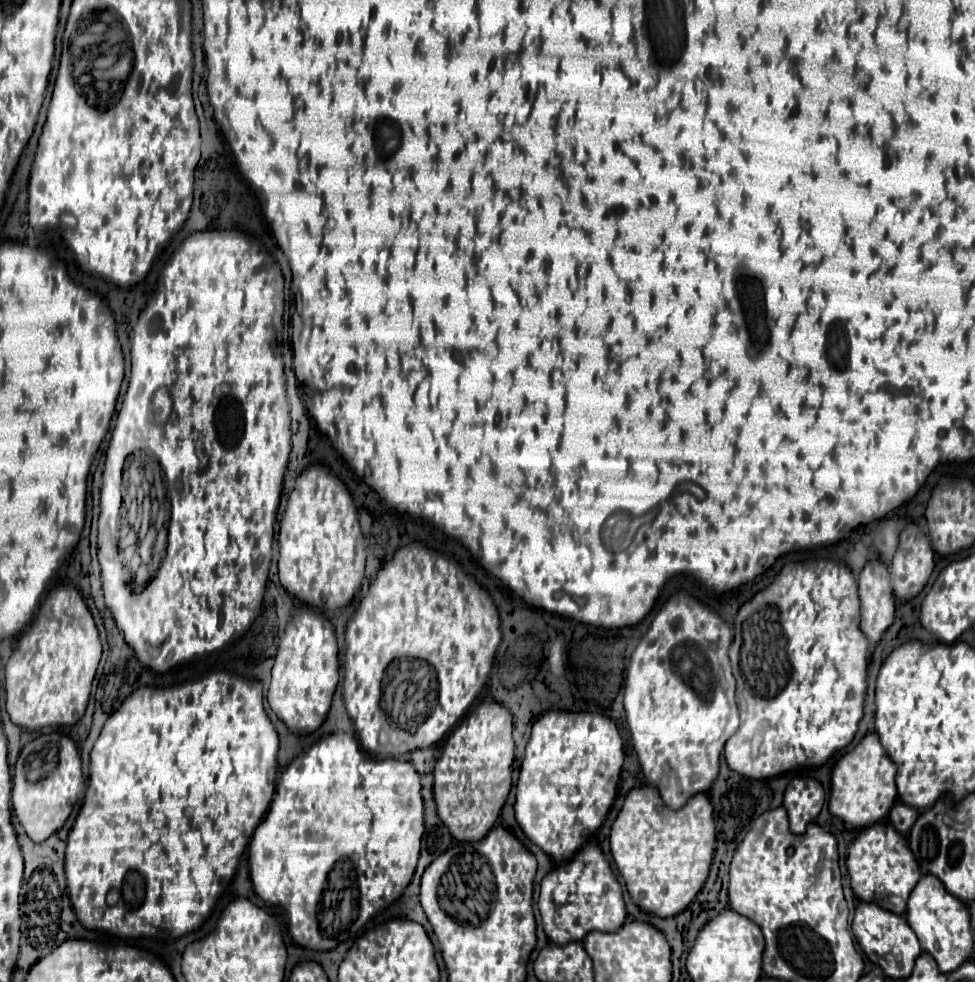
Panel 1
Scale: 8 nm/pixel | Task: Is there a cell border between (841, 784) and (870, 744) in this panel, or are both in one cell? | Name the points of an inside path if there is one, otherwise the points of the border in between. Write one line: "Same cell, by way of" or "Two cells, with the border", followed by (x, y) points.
Same cell, by way of (836, 777)

